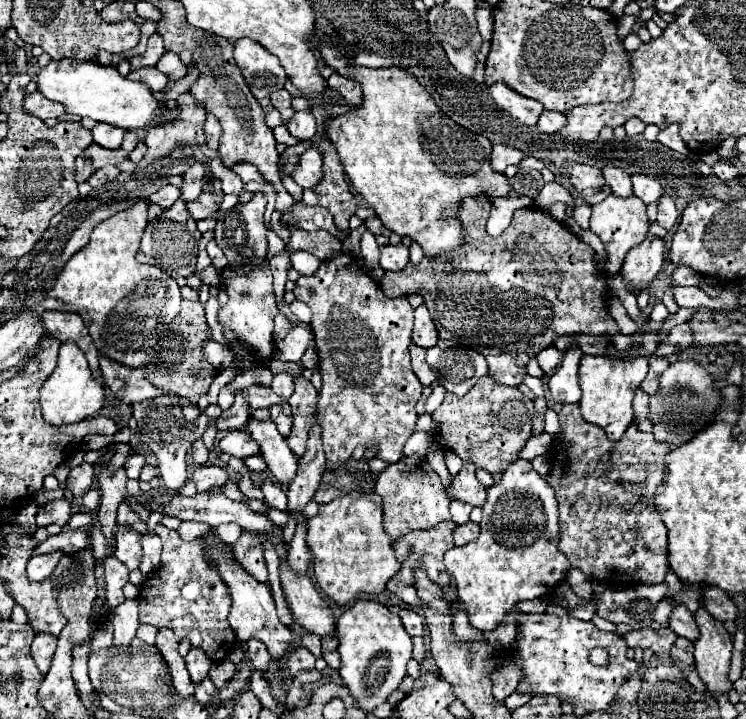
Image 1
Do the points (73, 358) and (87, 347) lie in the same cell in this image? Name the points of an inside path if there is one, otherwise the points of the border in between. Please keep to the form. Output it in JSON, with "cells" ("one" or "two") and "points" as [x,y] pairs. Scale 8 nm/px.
{"cells":"two","points":[[61,343],[75,342],[76,346],[85,354],[94,378],[105,385]]}

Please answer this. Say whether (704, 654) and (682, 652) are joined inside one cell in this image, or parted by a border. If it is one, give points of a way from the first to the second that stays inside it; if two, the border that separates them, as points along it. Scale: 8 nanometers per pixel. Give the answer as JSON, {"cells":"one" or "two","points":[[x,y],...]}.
{"cells":"two","points":[[694,643],[695,650],[693,651],[693,657],[695,662],[695,669],[698,673],[698,676],[700,676],[701,681],[705,684],[705,691]]}

